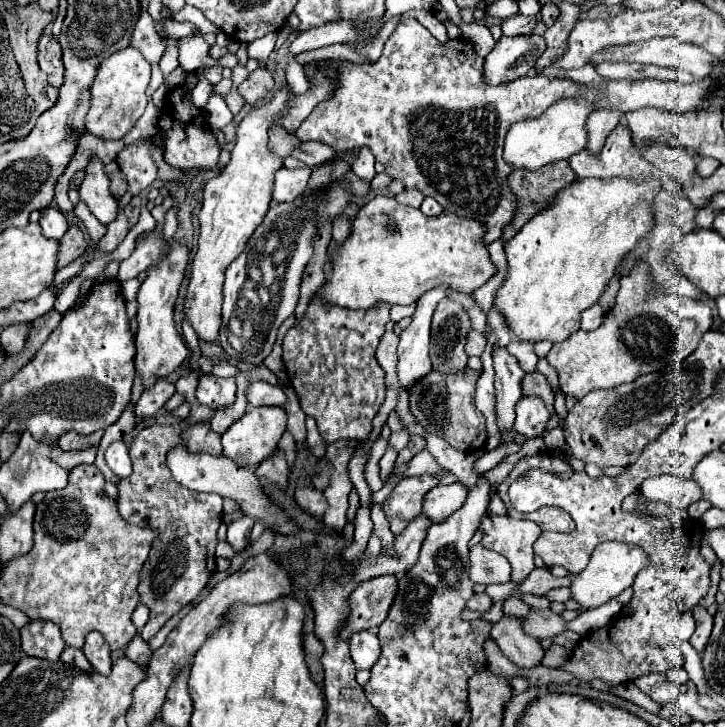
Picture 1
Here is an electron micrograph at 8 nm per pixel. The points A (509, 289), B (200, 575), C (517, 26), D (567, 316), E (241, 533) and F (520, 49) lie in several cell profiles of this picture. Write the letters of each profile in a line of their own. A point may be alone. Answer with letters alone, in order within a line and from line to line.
A D
B
C
E
F

